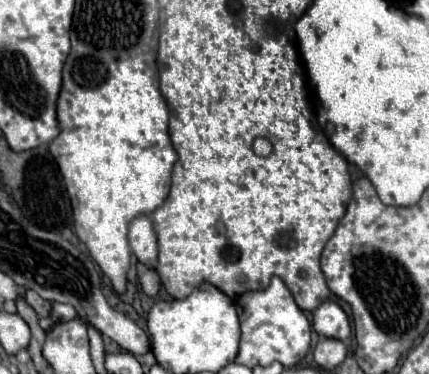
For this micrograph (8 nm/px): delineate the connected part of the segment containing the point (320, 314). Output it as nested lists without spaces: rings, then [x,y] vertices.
[[[330,299],[324,301],[314,311],[312,325],[320,337],[332,337],[332,339],[348,339],[350,337],[348,315],[342,311],[342,307],[336,301],[330,301]]]

